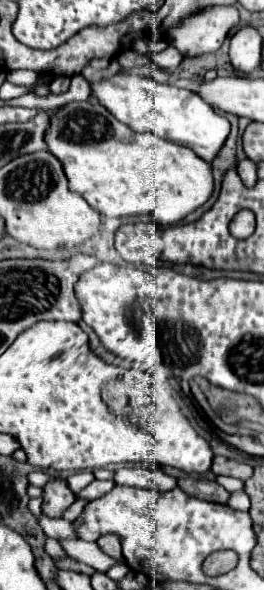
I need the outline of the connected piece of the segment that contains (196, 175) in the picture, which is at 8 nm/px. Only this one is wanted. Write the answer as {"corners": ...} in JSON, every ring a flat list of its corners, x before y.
{"corners":[[86,100,60,106,50,116,50,126,44,140,48,144,48,152,62,162,70,190,78,192,102,216,120,218,132,214,152,214,158,224,176,224,198,206,202,206,214,190,210,164,198,158,190,148,166,142,150,132,134,132,128,124,116,120,106,108,96,102,92,104]]}

